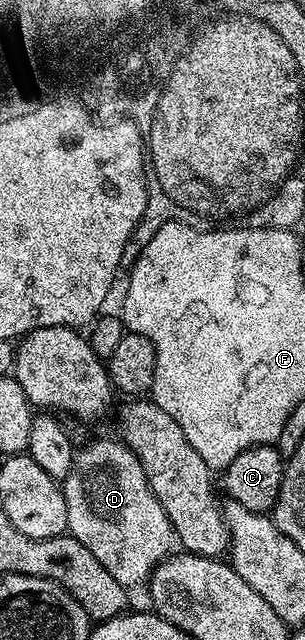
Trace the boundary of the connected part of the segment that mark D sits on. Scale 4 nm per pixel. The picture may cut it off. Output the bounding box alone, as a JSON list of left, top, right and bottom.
[62,439,176,586]

